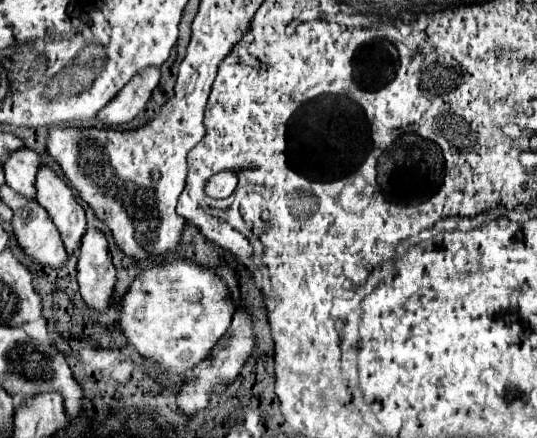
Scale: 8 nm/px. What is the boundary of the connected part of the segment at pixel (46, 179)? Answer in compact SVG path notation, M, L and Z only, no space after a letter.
M41 164L41 168L39 168L37 188L39 188L37 202L47 210L49 220L57 226L67 254L77 256L81 238L87 228L85 210L77 202L73 190L67 186L67 182L61 180L45 164Z

